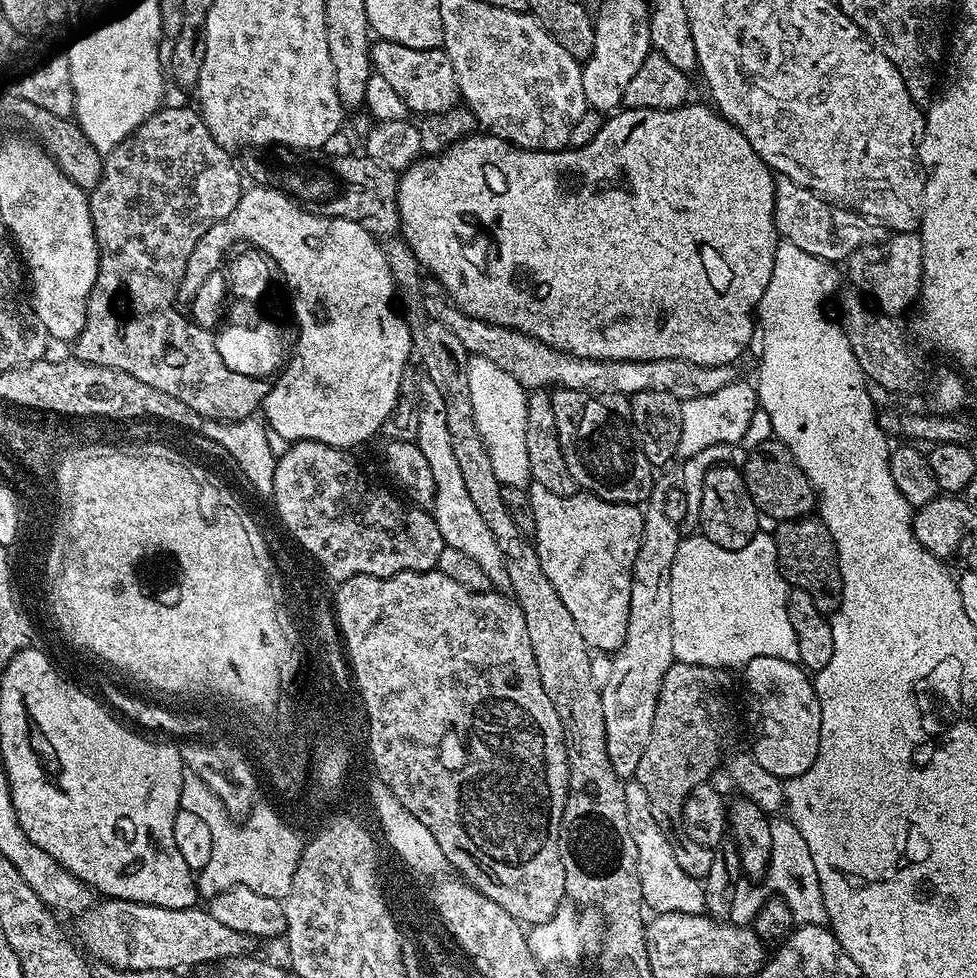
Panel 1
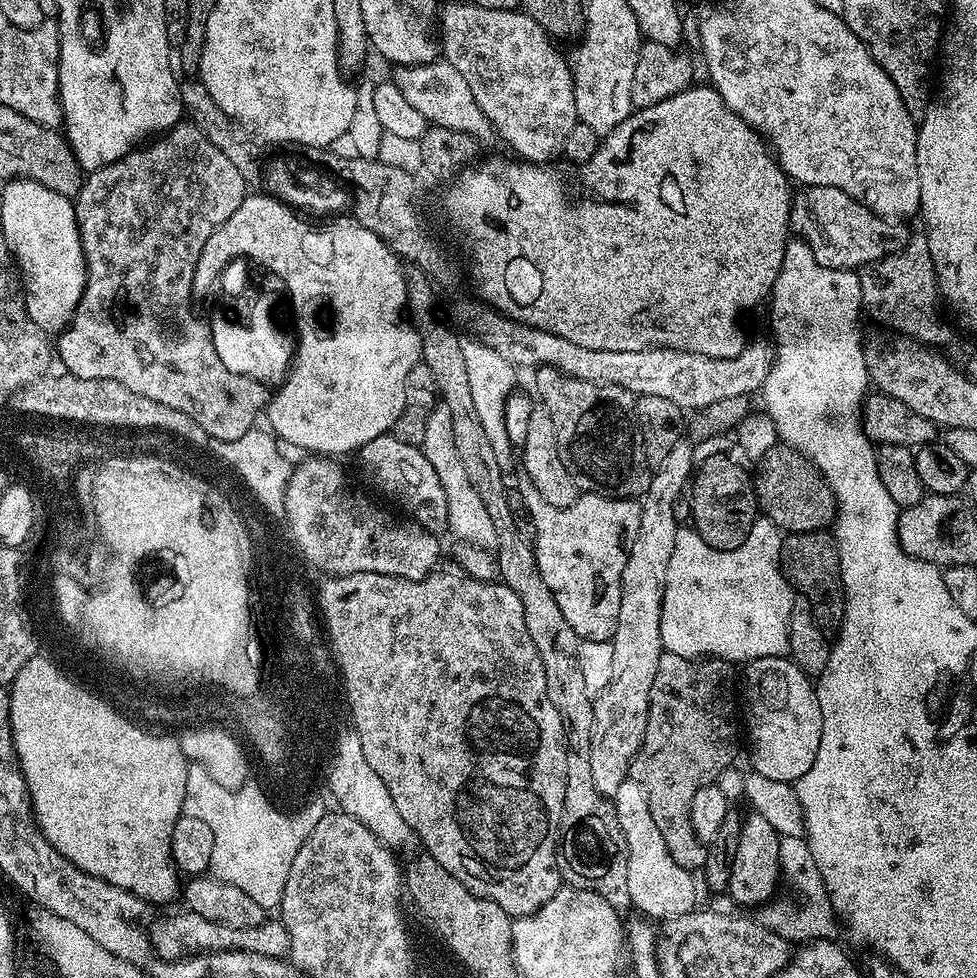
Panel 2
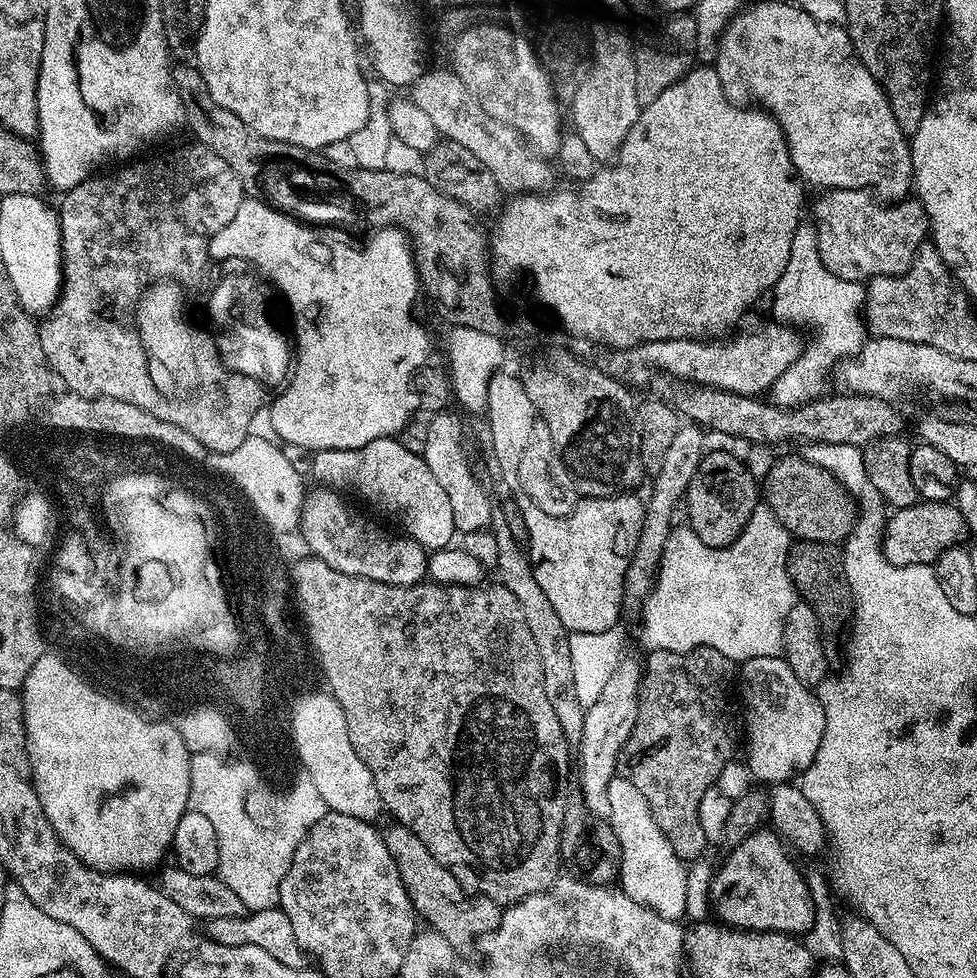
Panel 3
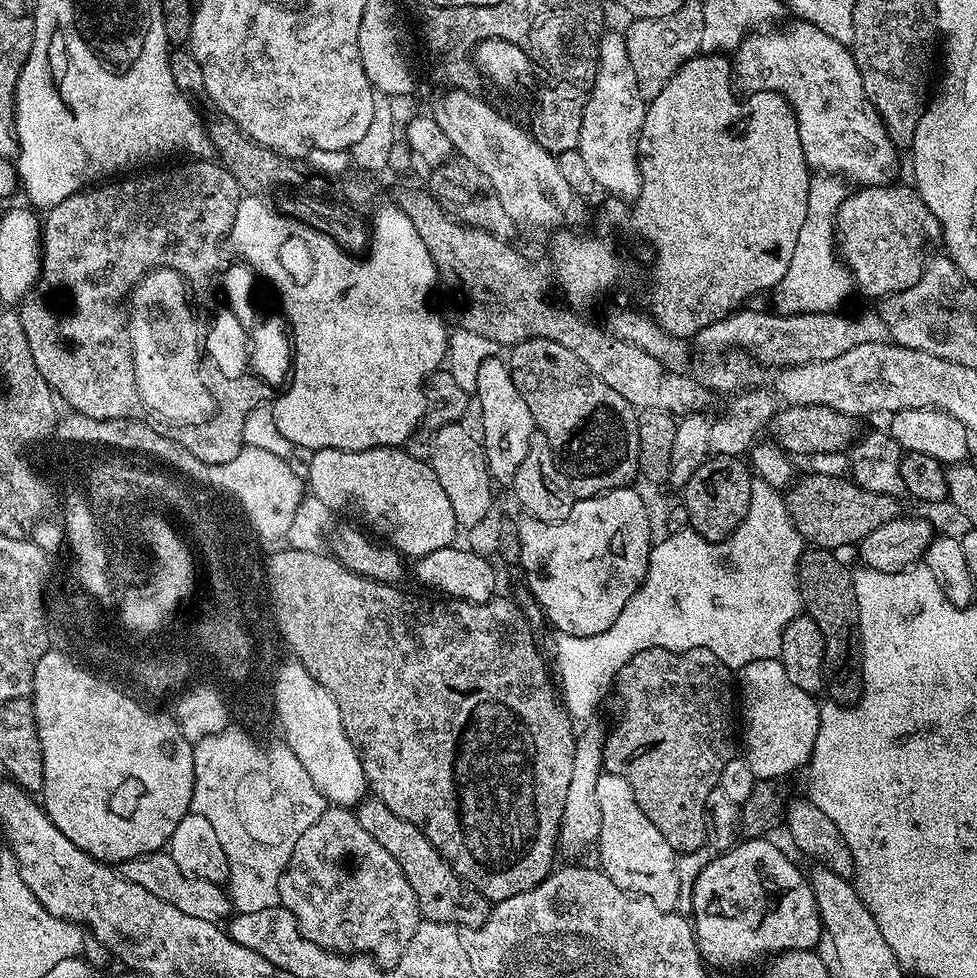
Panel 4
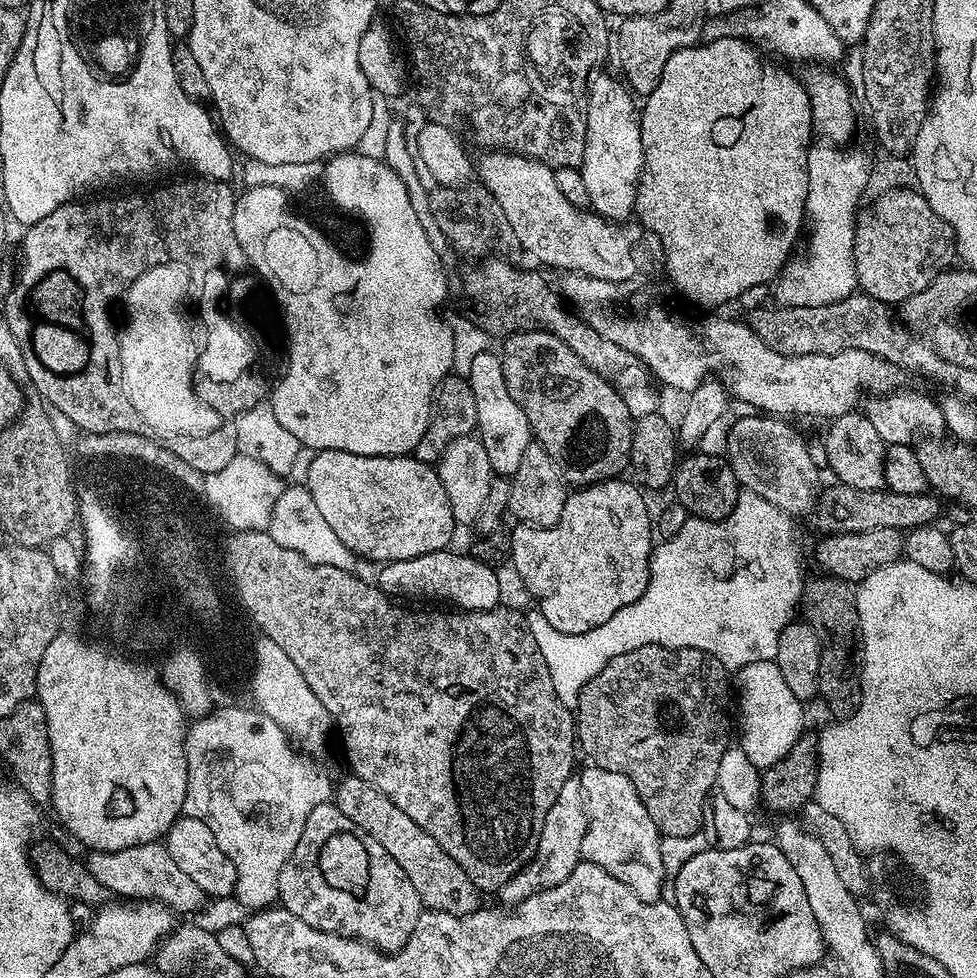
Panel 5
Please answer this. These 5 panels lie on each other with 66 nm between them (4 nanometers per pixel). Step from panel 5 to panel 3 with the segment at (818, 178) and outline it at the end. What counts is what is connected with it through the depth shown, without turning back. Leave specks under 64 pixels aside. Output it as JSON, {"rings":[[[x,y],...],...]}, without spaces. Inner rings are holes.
{"rings":[[[808,222],[800,223],[798,230],[794,230],[790,262],[786,262],[782,278],[778,278],[770,293],[770,316],[789,328],[816,328],[816,340],[810,340],[803,354],[773,382],[770,389],[771,403],[781,408],[795,408],[817,399],[825,391],[824,379],[833,375],[837,365],[849,357],[859,356],[866,341],[866,324],[862,319],[864,289],[865,285],[861,281],[838,278],[830,274],[826,266],[822,266],[815,227]]]}

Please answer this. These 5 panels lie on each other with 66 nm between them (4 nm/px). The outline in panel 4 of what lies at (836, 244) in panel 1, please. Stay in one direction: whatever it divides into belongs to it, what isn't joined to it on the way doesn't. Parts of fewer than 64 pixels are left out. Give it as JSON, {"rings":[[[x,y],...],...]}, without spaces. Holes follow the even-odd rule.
{"rings":[[[860,186],[855,189],[849,196],[844,199],[842,206],[838,210],[834,221],[834,231],[838,241],[838,255],[844,261],[849,272],[852,274],[855,287],[860,288],[868,296],[876,296],[875,298],[883,298],[906,290],[910,286],[914,286],[924,273],[924,268],[928,265],[930,257],[941,247],[942,244],[942,229],[938,218],[934,218],[934,214],[930,214],[930,206],[926,206],[926,202],[922,202],[920,193],[916,191],[915,187],[908,186],[908,188],[896,188],[897,186]]]}

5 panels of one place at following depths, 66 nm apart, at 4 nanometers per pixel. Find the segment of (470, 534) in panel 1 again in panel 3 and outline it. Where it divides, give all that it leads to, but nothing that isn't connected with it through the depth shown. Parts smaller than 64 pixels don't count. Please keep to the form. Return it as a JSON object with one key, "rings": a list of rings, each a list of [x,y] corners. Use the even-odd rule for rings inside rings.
{"rings":[[[452,410],[435,413],[431,417],[428,429],[424,432],[422,455],[439,485],[446,490],[450,498],[451,513],[454,514],[456,532],[482,531],[492,523],[494,505],[488,492],[476,481],[476,472],[464,453],[464,424],[452,413]]]}

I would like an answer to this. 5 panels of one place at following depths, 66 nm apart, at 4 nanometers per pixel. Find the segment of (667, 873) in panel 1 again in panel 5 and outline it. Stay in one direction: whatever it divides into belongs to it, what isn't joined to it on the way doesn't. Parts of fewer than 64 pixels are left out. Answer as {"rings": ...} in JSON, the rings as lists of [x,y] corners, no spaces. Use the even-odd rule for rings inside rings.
{"rings":[[[588,766],[584,773],[579,773],[578,779],[584,794],[584,807],[588,810],[581,857],[602,866],[606,874],[630,886],[638,898],[659,901],[660,891],[664,888],[664,852],[660,849],[662,837],[654,826],[654,818],[646,814],[646,806],[642,806],[638,790],[634,790],[630,778],[595,766]]]}

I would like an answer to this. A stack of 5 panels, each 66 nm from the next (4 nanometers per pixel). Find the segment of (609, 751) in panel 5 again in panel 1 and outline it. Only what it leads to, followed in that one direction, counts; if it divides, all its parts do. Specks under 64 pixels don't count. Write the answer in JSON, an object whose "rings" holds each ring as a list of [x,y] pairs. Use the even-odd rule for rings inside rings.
{"rings":[[[674,662],[670,670],[666,670],[666,678],[662,678],[662,690],[658,694],[658,706],[654,710],[650,742],[646,742],[642,762],[638,762],[634,777],[635,783],[646,790],[646,798],[650,798],[654,822],[668,833],[678,866],[682,866],[690,878],[699,881],[703,881],[709,873],[713,849],[694,842],[694,838],[686,835],[680,819],[690,790],[705,783],[721,767],[726,753],[733,747],[736,704],[732,701],[732,680],[728,676],[731,675],[725,669],[701,664]]]}

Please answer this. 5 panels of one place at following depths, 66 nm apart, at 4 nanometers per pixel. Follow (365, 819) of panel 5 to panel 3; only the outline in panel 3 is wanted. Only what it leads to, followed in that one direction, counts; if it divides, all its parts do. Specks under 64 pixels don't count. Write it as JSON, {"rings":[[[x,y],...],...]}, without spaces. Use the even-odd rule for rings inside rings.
{"rings":[[[392,822],[389,825],[382,832],[384,845],[386,850],[390,850],[390,858],[394,858],[394,866],[398,866],[398,874],[406,886],[417,917],[423,923],[425,920],[428,923],[425,925],[431,931],[444,937],[449,944],[459,946],[470,943],[475,936],[483,937],[491,933],[498,926],[501,905],[485,896],[468,893],[458,878],[454,878],[454,874],[450,874],[450,870],[446,870],[446,866],[442,866],[442,862],[438,862],[430,850],[426,850],[422,838],[418,838],[418,834],[411,832],[405,824]]]}

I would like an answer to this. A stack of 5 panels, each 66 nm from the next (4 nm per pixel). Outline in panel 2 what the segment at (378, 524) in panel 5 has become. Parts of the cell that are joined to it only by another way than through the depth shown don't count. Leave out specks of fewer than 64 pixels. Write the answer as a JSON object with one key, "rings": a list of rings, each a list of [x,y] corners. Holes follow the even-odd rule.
{"rings":[[[384,433],[371,439],[358,450],[358,457],[366,471],[372,474],[375,484],[390,496],[397,496],[405,512],[428,532],[437,534],[447,529],[446,492],[435,473],[434,466],[427,461],[423,449],[408,443],[393,433]]]}

